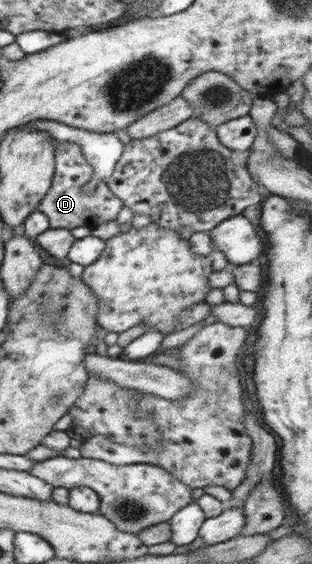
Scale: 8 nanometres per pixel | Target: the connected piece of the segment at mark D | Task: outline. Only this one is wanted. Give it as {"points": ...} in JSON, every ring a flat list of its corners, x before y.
{"points":[[61,141,61,144,55,147,55,159,56,166,51,187,37,208,49,218,51,228,71,231,78,226,87,226,93,229,102,222,116,219,118,212,122,210,123,201,112,194,106,182,99,182,93,192,82,191,93,178,93,168,85,159,79,144]]}

